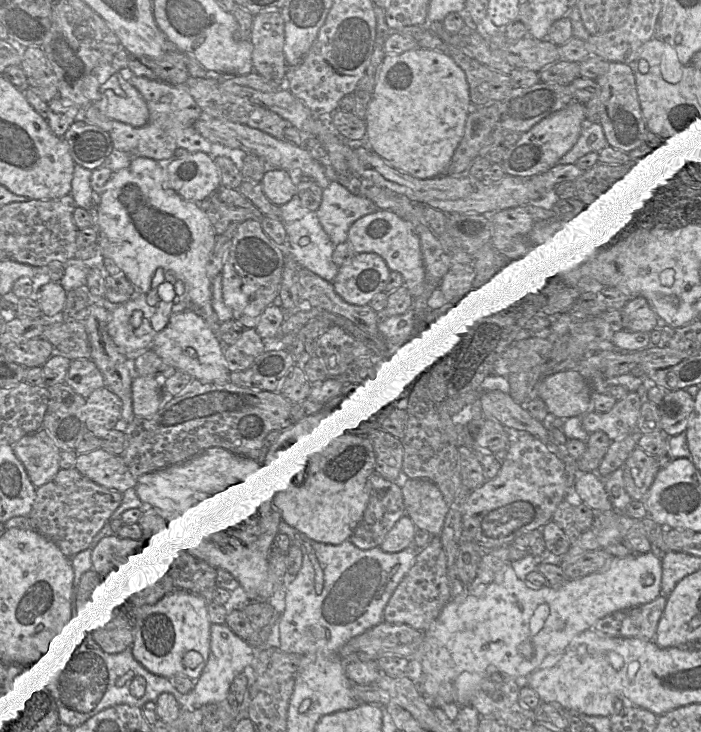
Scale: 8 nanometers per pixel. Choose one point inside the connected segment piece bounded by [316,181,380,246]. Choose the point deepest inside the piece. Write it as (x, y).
(339, 209)

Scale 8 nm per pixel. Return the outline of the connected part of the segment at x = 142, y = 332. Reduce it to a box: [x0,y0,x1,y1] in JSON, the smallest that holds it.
[108,269,192,359]

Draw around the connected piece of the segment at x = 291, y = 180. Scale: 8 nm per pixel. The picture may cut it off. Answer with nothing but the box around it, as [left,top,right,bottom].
[261,170,297,206]

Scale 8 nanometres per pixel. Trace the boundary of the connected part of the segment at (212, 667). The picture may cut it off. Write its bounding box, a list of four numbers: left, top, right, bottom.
[174,623,257,711]

